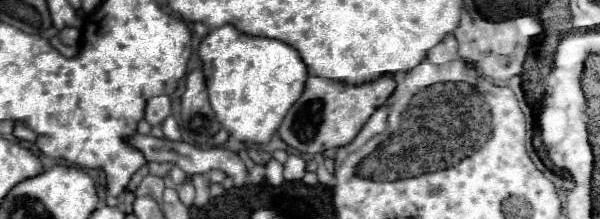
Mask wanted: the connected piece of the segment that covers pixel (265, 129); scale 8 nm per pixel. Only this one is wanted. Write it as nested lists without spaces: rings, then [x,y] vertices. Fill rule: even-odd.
[[[224,25],[202,39],[198,55],[206,75],[210,105],[220,125],[238,141],[268,143],[284,113],[300,97],[308,77],[308,69],[296,49],[278,39],[252,37],[240,33],[234,25]]]

